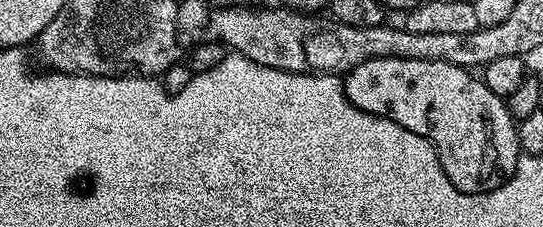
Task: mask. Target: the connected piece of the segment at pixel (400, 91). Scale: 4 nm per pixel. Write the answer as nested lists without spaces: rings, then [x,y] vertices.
[[[373,58],[364,60],[344,78],[346,98],[357,110],[365,114],[375,114],[387,118],[416,136],[429,138],[433,144],[443,172],[460,192],[465,194],[487,194],[489,190],[500,188],[514,175],[520,157],[518,127],[516,119],[510,115],[505,101],[493,94],[482,83],[481,77],[474,78],[469,69],[453,66],[447,62],[432,60],[412,60],[411,58]]]

